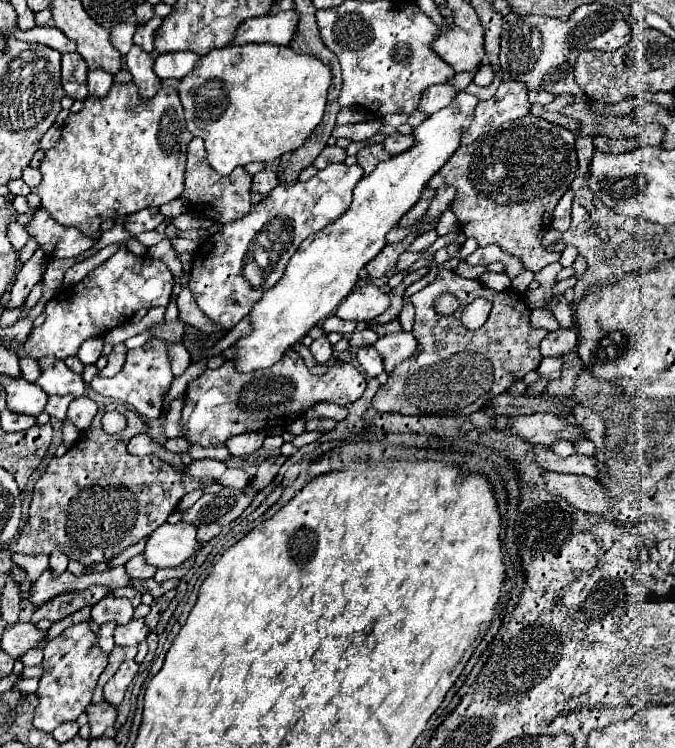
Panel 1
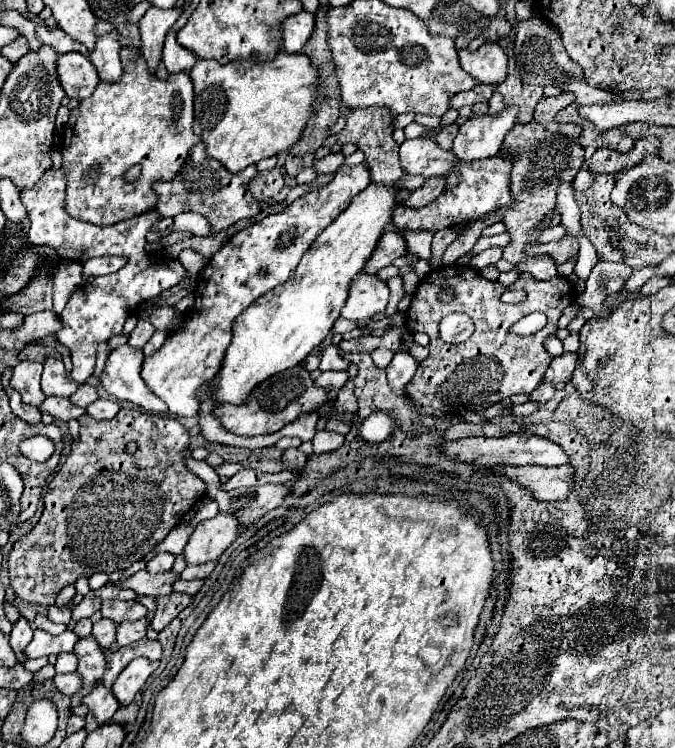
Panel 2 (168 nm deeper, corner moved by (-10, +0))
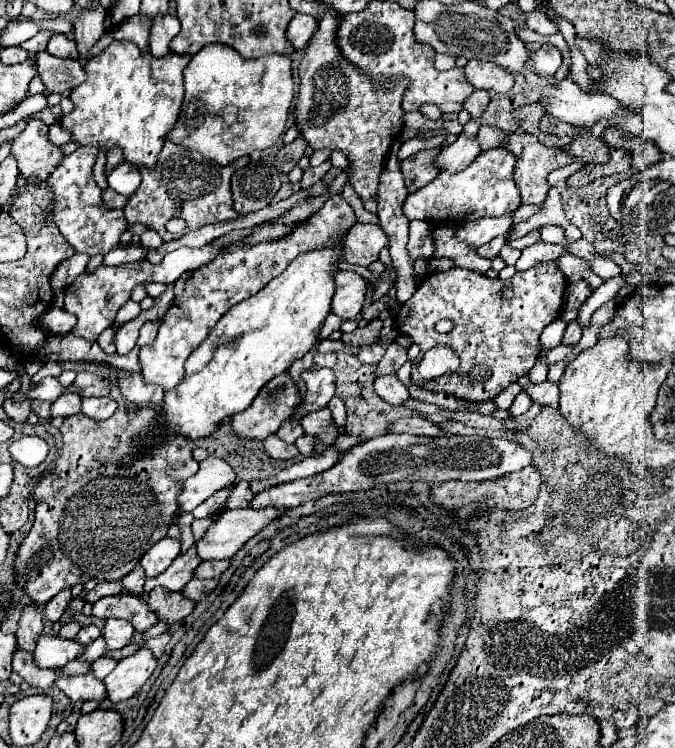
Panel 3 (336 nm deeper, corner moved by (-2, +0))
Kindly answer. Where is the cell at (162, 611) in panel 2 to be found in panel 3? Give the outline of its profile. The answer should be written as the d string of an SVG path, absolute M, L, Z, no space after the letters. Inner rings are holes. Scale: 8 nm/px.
M165 588L151 590L147 604L151 610L155 610L155 614L159 614L159 620L167 622L167 624L187 618L191 614L191 610L195 608L195 602L185 600L179 592L169 592Z

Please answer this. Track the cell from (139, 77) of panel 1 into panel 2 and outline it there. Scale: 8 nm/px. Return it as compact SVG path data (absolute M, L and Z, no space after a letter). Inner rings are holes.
M151 6L139 22L141 42L143 42L143 56L145 56L153 74L155 74L157 64L161 60L161 50L163 50L165 36L169 32L169 28L175 24L175 20L179 18L179 14L181 14L179 8L161 10L161 8Z

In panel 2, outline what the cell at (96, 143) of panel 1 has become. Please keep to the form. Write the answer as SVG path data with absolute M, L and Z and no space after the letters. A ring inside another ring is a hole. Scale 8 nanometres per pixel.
M121 46L121 62L123 62L123 74L117 82L99 82L91 98L85 98L79 102L75 110L71 110L69 122L65 126L63 134L63 172L67 174L67 200L65 208L73 218L87 220L97 226L109 226L117 224L121 220L139 216L143 212L149 212L155 202L157 194L151 190L151 184L157 180L171 180L181 170L183 162L187 160L187 154L193 144L199 142L199 136L191 130L193 122L193 82L187 72L169 74L167 80L159 80L155 74L151 74L141 50L133 46ZM139 164L143 168L141 178L135 182L125 182L123 174ZM89 168L99 168L99 178L93 184L87 184L83 180L85 172Z

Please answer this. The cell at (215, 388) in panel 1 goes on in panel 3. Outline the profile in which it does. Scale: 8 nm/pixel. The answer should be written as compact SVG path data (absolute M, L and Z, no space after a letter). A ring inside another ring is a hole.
M283 372L279 376L275 376L273 380L269 380L261 392L255 396L255 400L251 402L251 406L235 416L231 416L231 428L239 438L247 438L247 440L265 440L267 436L275 434L279 430L279 426L289 420L297 408L297 404L301 402L299 390L293 382L293 378L289 376L289 372Z

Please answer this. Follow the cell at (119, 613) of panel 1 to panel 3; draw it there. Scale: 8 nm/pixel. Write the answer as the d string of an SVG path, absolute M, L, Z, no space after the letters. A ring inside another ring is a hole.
M121 592L117 596L109 596L97 600L93 604L93 616L99 618L123 618L135 626L135 630L145 632L157 622L157 616L147 608L147 602L135 594Z

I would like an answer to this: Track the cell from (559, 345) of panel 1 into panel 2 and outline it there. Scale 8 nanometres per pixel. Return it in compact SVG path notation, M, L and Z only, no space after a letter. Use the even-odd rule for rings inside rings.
M561 354L557 358L553 358L551 366L547 368L547 372L543 374L543 382L551 382L551 384L565 384L571 380L571 374L575 370L577 364L577 354Z

